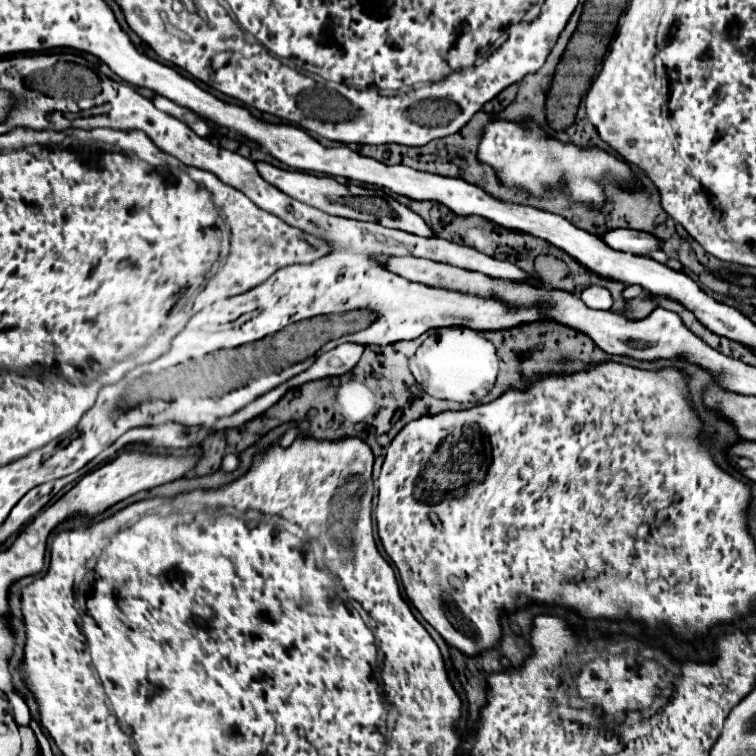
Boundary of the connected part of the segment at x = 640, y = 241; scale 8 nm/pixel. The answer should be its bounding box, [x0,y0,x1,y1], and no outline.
[603,228,661,256]

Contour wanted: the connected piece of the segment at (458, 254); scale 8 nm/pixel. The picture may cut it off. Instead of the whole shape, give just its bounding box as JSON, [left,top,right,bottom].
[417,236,527,282]

